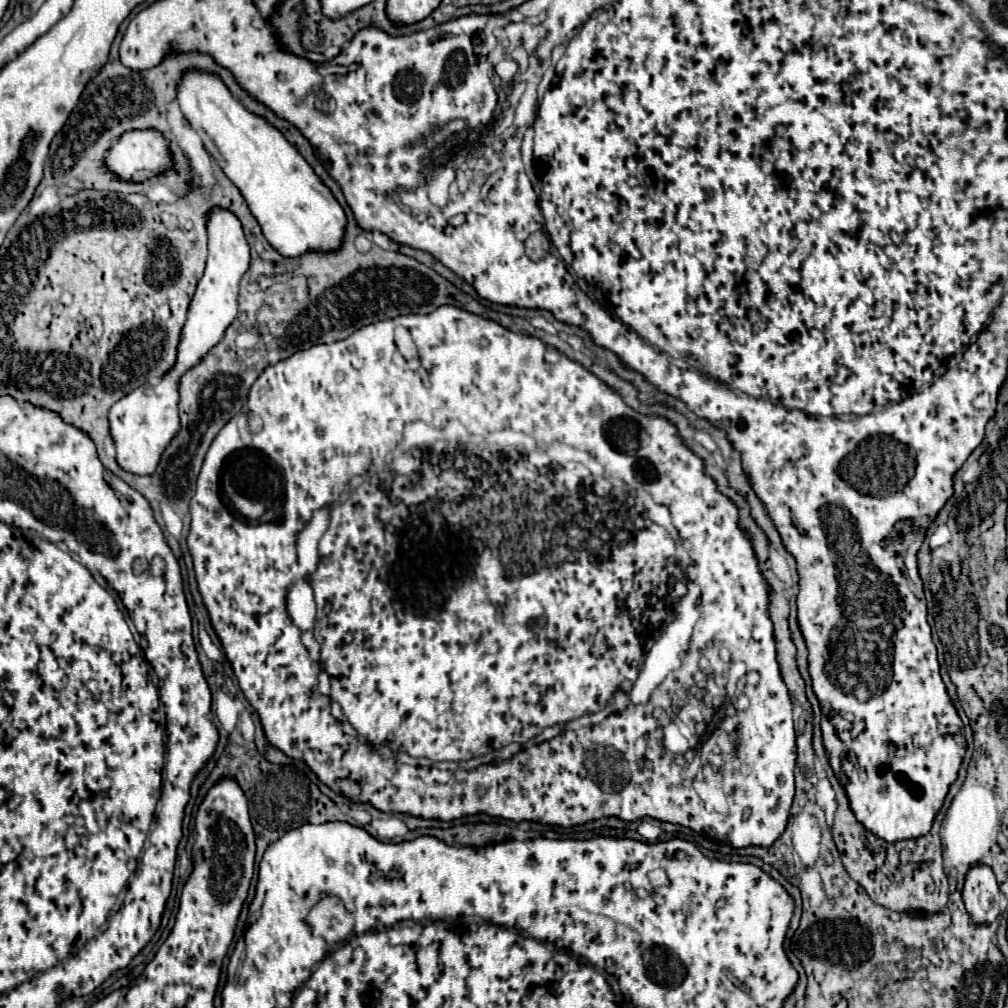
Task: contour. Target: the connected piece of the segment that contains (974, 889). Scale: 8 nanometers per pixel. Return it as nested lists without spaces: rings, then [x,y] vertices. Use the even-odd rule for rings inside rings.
[[[973,865],[963,883],[961,899],[973,925],[989,925],[1001,913],[1001,891],[989,865]]]

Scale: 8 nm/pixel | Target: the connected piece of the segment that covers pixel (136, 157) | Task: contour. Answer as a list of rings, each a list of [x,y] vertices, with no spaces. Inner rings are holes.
[[[129,131],[107,153],[105,165],[125,181],[145,181],[169,169],[171,153],[161,133]]]

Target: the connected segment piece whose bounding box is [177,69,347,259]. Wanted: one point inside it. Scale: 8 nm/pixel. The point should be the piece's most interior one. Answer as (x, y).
(297, 212)

